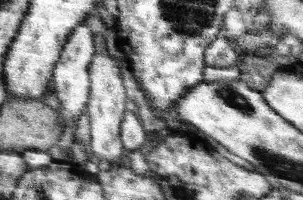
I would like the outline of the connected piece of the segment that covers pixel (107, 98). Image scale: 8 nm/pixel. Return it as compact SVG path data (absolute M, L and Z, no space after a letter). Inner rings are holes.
M95 52L89 69L89 100L87 111L90 117L90 149L99 159L106 159L112 165L118 162L124 153L120 137L120 126L126 112L126 92L122 82L120 63L115 62L108 52Z

